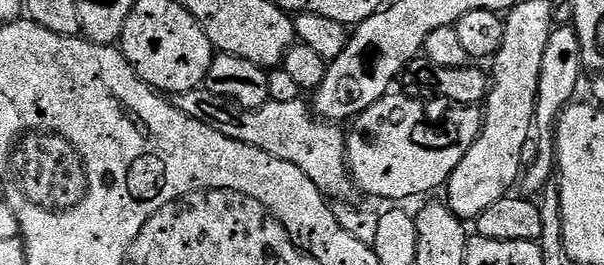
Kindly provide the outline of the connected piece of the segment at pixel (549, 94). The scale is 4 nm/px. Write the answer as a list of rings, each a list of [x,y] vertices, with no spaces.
[[[557,25],[552,31],[550,41],[546,43],[546,52],[542,56],[542,76],[538,80],[538,96],[536,97],[536,116],[534,130],[540,141],[540,150],[531,159],[530,165],[523,171],[523,193],[528,196],[543,195],[544,189],[553,181],[556,164],[556,135],[554,133],[560,115],[573,105],[576,89],[580,86],[580,73],[586,67],[582,60],[582,44],[578,40],[575,26]]]

